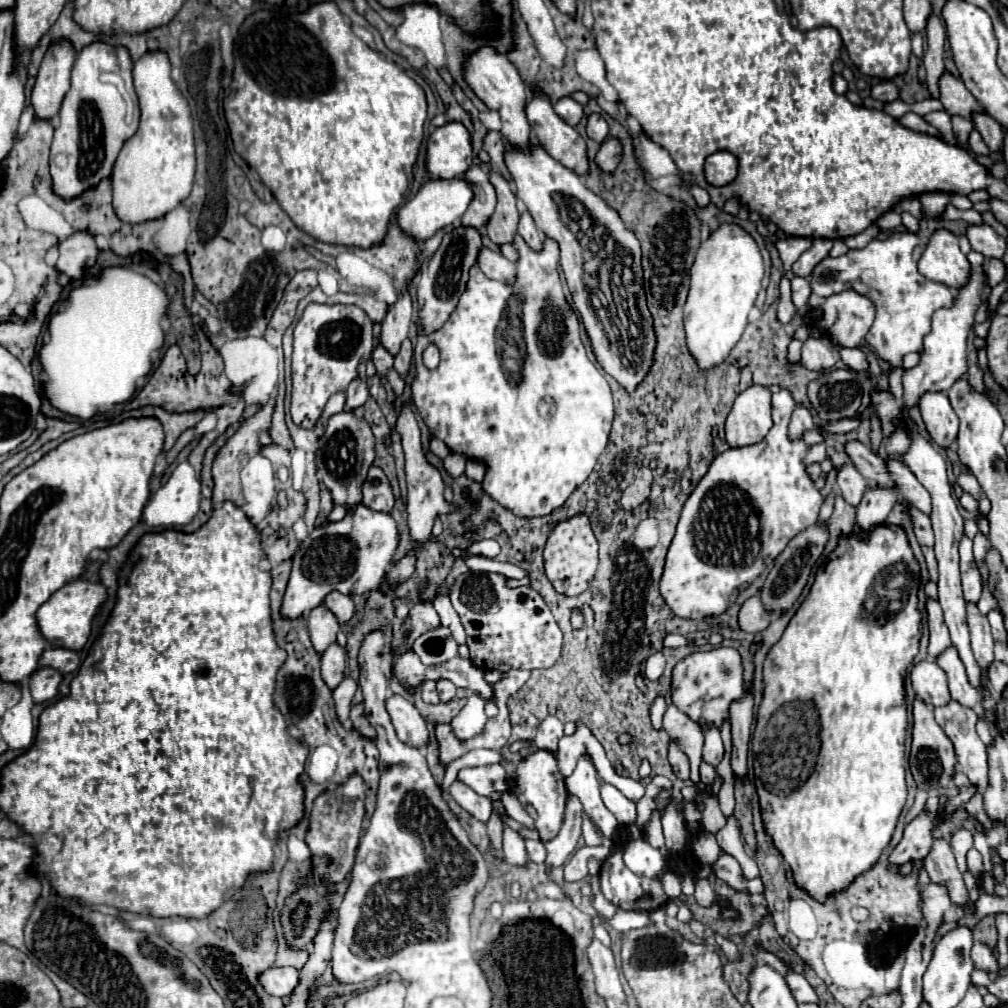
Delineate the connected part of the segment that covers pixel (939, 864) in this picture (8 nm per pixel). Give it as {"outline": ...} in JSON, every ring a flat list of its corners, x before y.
{"outline":[[935,840,931,852,925,858,925,870,931,882,943,884,947,888,953,906,963,906,967,914,975,912,975,904,969,902,969,892,963,882,963,874,957,868,955,856,947,840]]}

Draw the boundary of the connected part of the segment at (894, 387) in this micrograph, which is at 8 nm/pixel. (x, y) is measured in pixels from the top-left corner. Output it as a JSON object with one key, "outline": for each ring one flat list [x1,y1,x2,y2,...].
{"outline":[[895,368,895,370,891,370,891,374,889,374,889,392,891,392,897,400,903,396,901,374,903,374,903,368]]}

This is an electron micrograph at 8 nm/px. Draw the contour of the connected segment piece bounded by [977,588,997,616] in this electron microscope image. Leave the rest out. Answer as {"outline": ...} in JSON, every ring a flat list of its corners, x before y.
{"outline":[[983,588,983,596,981,596,981,600,979,600,977,608,981,610,981,614,985,614,985,616,987,616,995,606,997,606,997,600,991,596,989,588]]}

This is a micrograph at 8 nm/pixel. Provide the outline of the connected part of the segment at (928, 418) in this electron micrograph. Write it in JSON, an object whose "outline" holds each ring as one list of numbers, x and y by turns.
{"outline":[[927,392,919,400,919,410,931,440,947,450,957,440,959,430,959,418,951,408,949,398,941,392]]}

